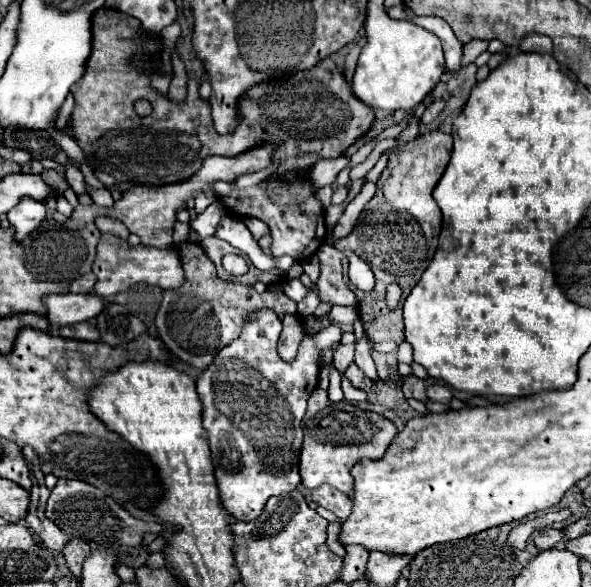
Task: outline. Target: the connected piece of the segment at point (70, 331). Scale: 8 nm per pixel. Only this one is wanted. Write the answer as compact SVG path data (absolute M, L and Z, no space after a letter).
M79 322L71 326L61 326L59 336L73 338L73 340L83 340L83 342L97 342L99 340L99 330L91 322Z

